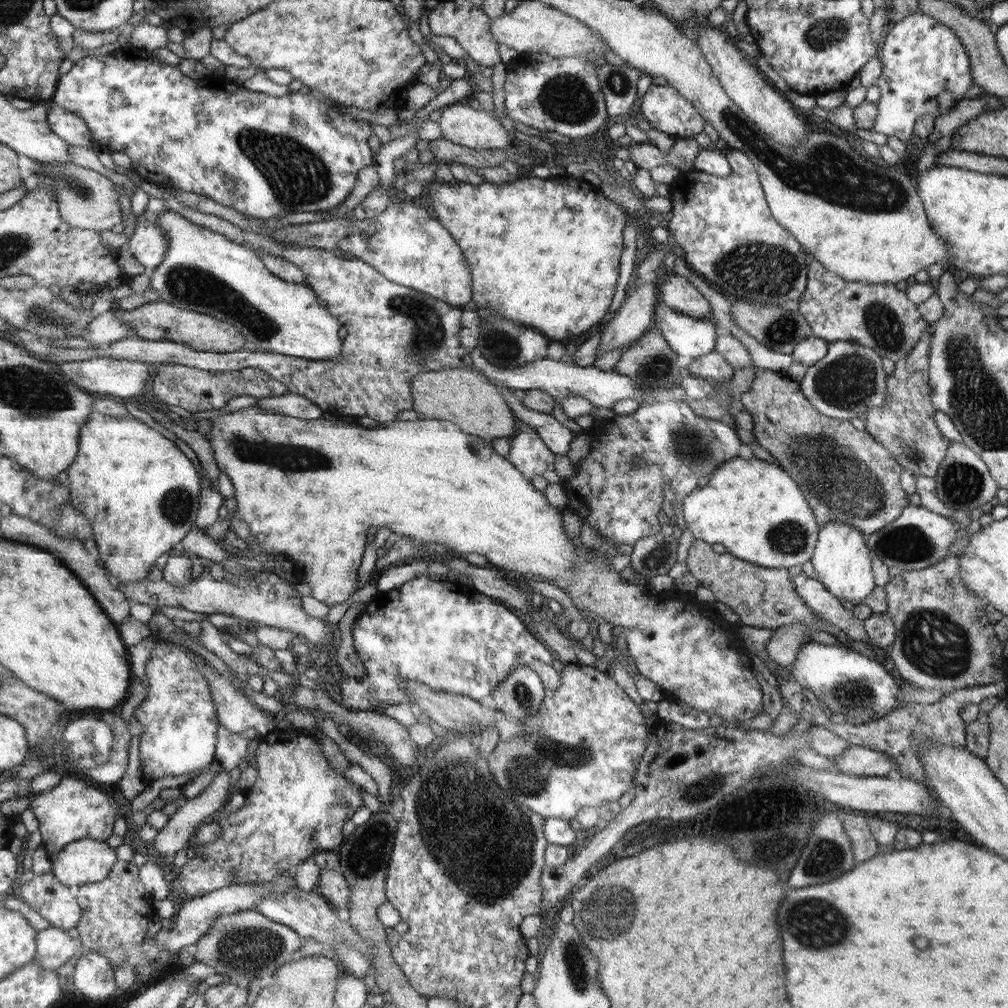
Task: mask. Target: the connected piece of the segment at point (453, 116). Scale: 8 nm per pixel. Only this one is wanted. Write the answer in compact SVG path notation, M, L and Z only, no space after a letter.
M455 102L442 110L437 122L442 139L473 149L506 148L514 137L505 130L498 119L479 110Z

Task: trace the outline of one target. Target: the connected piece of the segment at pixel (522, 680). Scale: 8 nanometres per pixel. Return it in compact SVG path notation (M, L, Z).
M513 666L513 672L494 689L492 707L510 712L520 722L539 712L546 697L540 676L529 666Z

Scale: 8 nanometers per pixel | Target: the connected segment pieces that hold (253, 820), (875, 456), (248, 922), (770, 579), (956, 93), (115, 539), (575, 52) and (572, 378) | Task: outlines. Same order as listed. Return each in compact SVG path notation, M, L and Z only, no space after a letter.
M277 729L261 736L253 763L257 767L257 779L252 788L245 790L244 806L234 814L220 818L222 835L208 844L191 843L194 857L184 864L177 882L186 895L192 897L213 893L230 886L232 881L240 884L268 884L280 876L281 870L293 870L316 852L332 851L338 846L338 836L346 820L363 806L361 792L356 783L348 782L342 774L334 772L320 752L318 741L322 733L304 733L303 729Z
M754 367L754 373L756 380L749 394L739 398L752 415L752 434L776 458L776 465L802 486L818 523L843 522L872 534L904 513L908 494L900 488L901 463L882 443L872 434L857 430L850 421L821 414L800 392L801 386L782 378L782 373L758 367Z
M252 909L218 917L192 945L192 954L196 962L223 974L224 982L246 990L254 978L260 979L260 976L275 972L293 961L303 945L304 939L296 930Z
M695 539L689 548L685 563L687 571L691 572L702 586L712 590L716 601L724 603L740 617L739 625L776 630L795 622L809 624L821 620L798 594L788 569L758 566L728 552L716 553L710 543L698 539Z
M919 9L900 22L887 26L878 57L883 66L883 71L876 81L881 90L881 97L876 102L879 109L872 131L887 137L896 136L904 143L910 142L915 137L913 130L917 118L930 115L935 119L953 109L964 98L968 87L973 84L969 56L964 45L947 26Z
M94 411L90 414L89 420L82 425L80 432L80 441L78 445L77 456L74 459L73 465L66 470L68 472L68 488L71 497L71 502L75 506L76 510L79 510L89 520L90 526L93 528L94 540L98 547L100 558L103 560L103 568L109 572L112 576L117 578L119 584L129 584L129 582L138 582L139 580L145 580L148 576L148 572L152 570L154 562L158 556L170 552L184 536L186 532L192 530L194 526L194 518L196 518L196 510L200 506L200 480L198 480L198 472L194 468L194 464L188 460L188 455L184 456L178 446L164 438L160 432L148 428L148 425L142 423L132 416L128 418L113 418L100 414L100 412Z
M536 1L519 2L510 13L491 18L491 33L498 44L506 44L516 49L518 53L544 52L553 55L554 58L590 56L596 58L599 63L605 60L603 59L604 50L610 49L607 42L580 19Z
M475 347L469 354L472 356L473 360L472 369L484 375L496 386L505 386L509 389L519 388L525 391L542 390L558 400L566 399L570 396L580 396L582 399L587 399L594 407L598 407L600 410L607 413L610 413L612 406L614 406L618 400L630 400L630 398L644 405L670 400L674 402L676 402L676 400L688 401L688 399L686 399L686 391L682 388L681 383L678 382L674 388L661 390L660 393L644 393L643 390L637 388L637 384L635 384L632 379L618 375L614 370L603 372L594 366L581 368L578 365L570 364L566 360L554 361L547 359L526 363L526 365L518 367L518 369L510 369L490 365L490 363L481 356L478 347Z

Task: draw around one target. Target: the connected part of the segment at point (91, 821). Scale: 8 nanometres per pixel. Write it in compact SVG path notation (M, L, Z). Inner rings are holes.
M69 774L63 776L54 788L34 795L29 804L40 823L41 846L55 852L84 838L106 841L113 834L114 820L119 816L114 795L108 797L100 788L89 786L85 781L76 780L76 777Z

